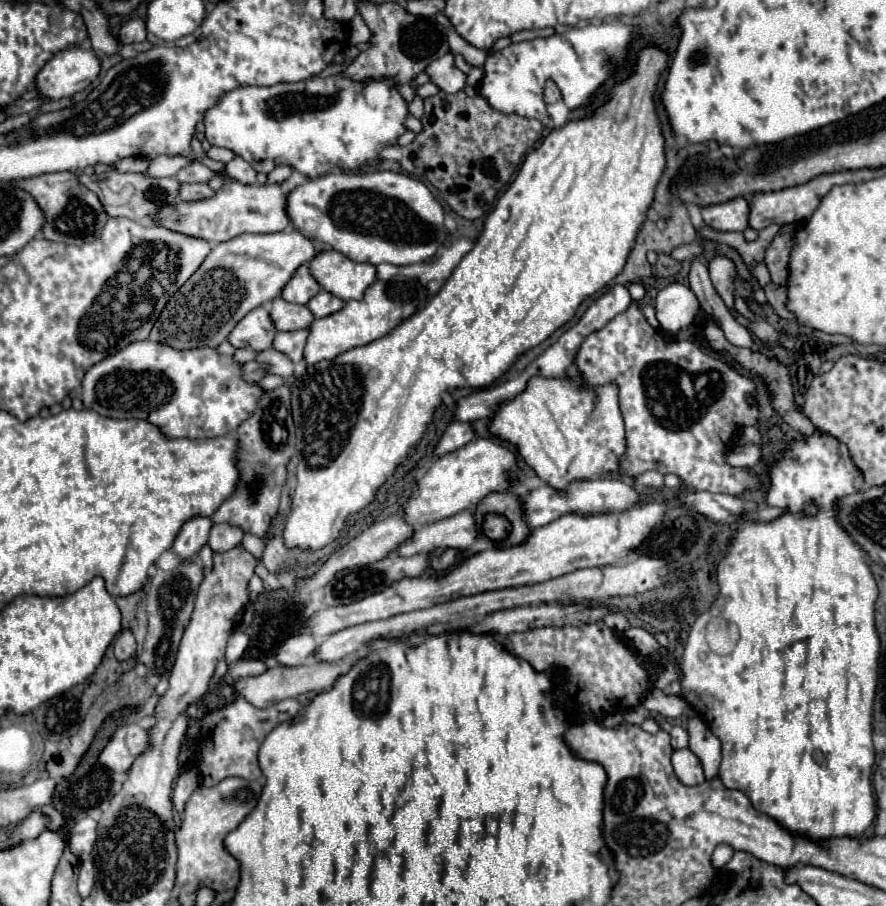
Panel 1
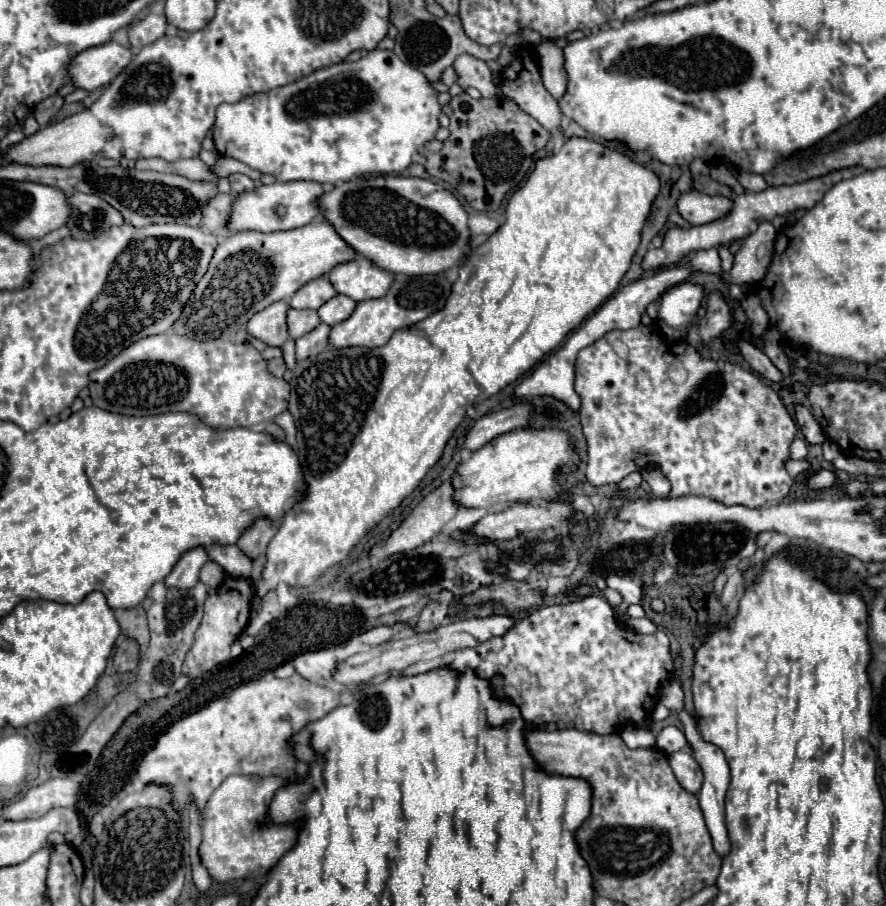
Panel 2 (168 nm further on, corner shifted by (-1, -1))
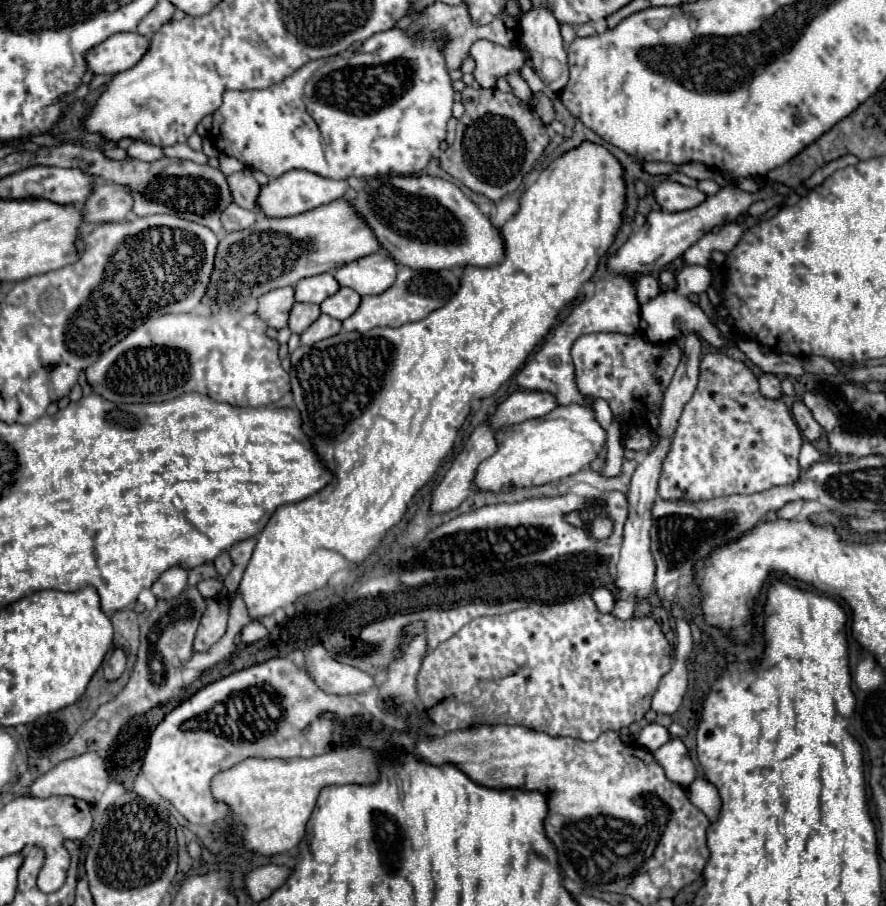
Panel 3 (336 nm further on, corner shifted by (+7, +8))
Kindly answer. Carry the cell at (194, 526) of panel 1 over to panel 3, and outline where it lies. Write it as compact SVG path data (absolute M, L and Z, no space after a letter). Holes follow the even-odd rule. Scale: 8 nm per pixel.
M172 567L152 585L152 593L156 595L156 599L174 599L176 595L180 595L184 591L186 579L188 579L186 569Z

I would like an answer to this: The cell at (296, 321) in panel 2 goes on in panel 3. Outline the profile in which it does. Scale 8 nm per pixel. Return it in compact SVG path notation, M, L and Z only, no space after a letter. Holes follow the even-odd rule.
M294 303L292 311L290 311L290 321L288 327L292 329L292 333L304 333L316 319L320 317L320 305L312 305L312 303Z

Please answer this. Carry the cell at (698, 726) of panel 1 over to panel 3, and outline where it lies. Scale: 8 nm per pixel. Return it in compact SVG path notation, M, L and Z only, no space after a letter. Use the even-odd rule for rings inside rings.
M696 779L694 783L690 783L686 787L686 795L710 821L714 821L718 817L720 797L718 797L718 791L712 783L708 783L706 779Z

